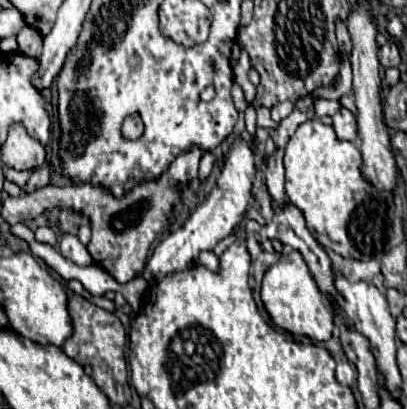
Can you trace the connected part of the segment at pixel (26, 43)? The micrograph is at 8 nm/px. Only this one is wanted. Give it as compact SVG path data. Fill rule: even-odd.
M23 27L17 35L17 41L19 41L19 51L23 55L39 59L43 49L43 37L39 35L39 31L35 31L33 27Z

